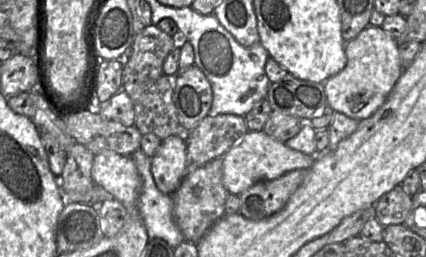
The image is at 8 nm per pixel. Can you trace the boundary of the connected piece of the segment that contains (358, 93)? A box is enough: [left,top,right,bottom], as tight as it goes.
[324,25,403,121]

